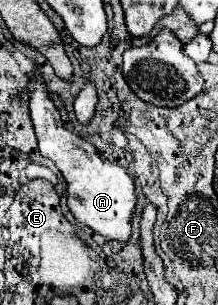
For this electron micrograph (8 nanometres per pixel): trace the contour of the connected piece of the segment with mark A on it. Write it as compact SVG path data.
M35 73L35 79L29 83L29 91L31 91L29 111L31 111L31 121L35 125L35 133L39 141L39 153L51 159L55 167L61 171L67 183L69 211L79 223L91 227L95 233L103 235L105 239L127 243L131 239L131 219L133 219L133 211L137 203L133 179L127 175L123 167L103 159L89 141L85 141L77 133L71 133L63 127L59 111L55 109L43 85L43 79L37 73Z

